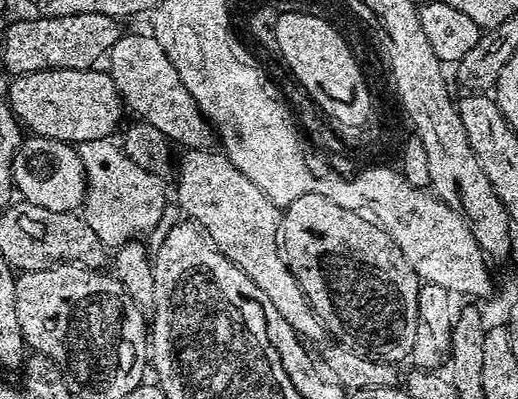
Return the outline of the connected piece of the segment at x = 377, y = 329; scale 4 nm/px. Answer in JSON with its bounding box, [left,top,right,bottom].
[281,193,419,363]

